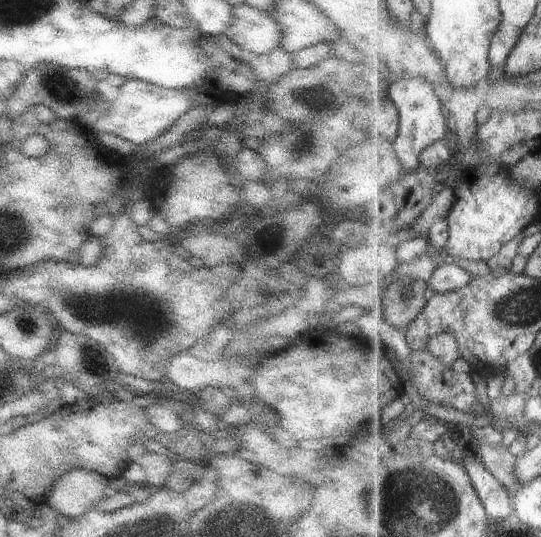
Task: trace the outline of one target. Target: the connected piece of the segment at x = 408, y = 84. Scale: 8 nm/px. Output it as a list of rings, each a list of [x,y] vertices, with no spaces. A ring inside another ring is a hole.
[[[411,78],[411,80],[399,80],[391,86],[391,100],[399,106],[401,114],[401,130],[397,140],[393,142],[393,148],[407,171],[412,171],[420,166],[420,154],[433,142],[445,142],[447,134],[447,117],[444,113],[442,102],[435,90],[434,84],[426,78]]]

